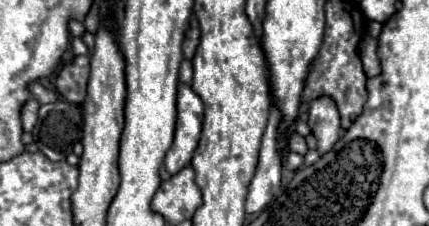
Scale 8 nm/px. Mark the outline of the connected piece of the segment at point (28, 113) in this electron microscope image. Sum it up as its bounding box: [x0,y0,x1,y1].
[21,99,39,131]

